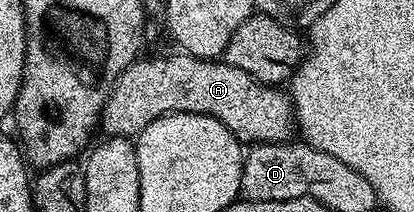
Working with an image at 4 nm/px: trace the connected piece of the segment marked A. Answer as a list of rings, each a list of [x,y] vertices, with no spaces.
[[[173,53],[167,58],[139,57],[115,80],[102,109],[100,126],[107,135],[136,136],[165,114],[203,114],[220,120],[243,144],[288,142],[295,137],[294,104],[285,89],[256,80],[224,60]]]

